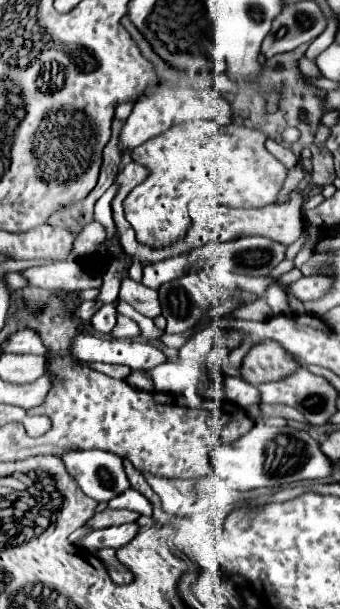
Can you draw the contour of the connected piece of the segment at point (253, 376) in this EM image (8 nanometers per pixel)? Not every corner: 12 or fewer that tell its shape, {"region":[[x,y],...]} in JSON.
{"region":[[259,344],[241,374],[257,386],[297,368],[277,344]]}

